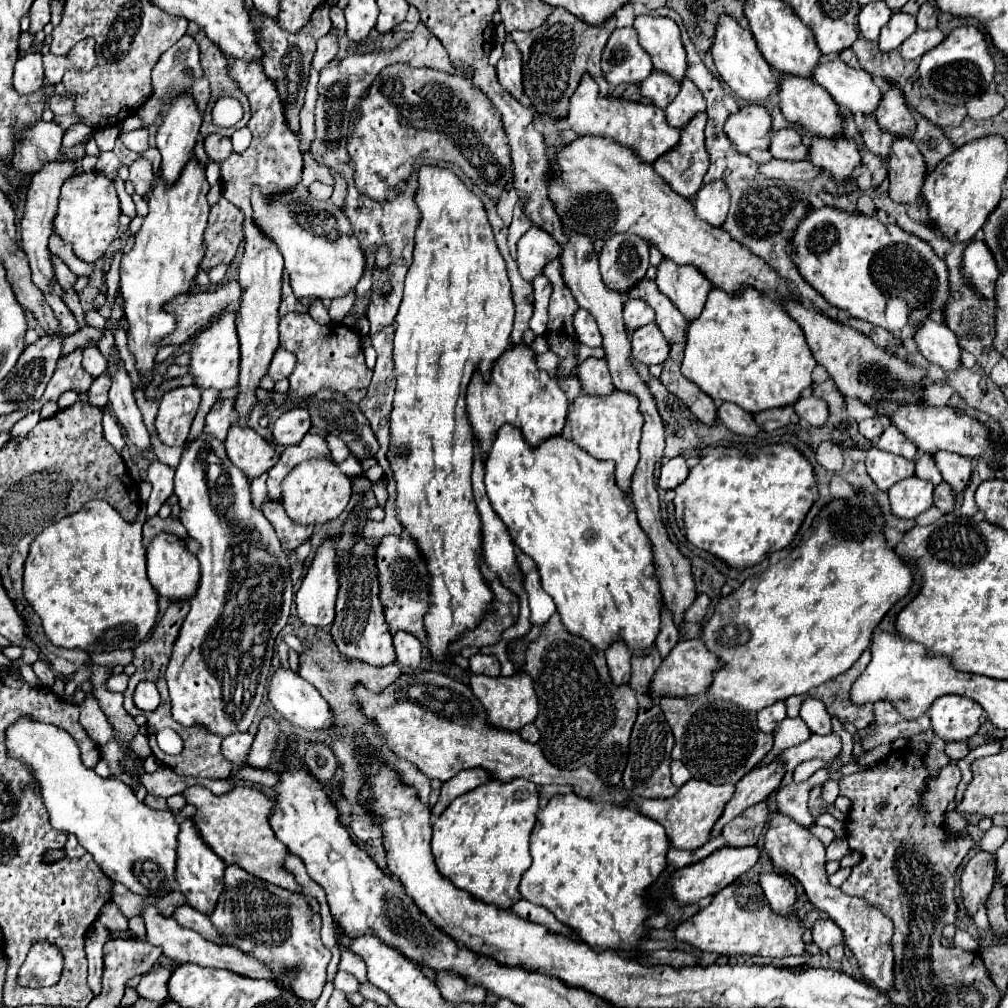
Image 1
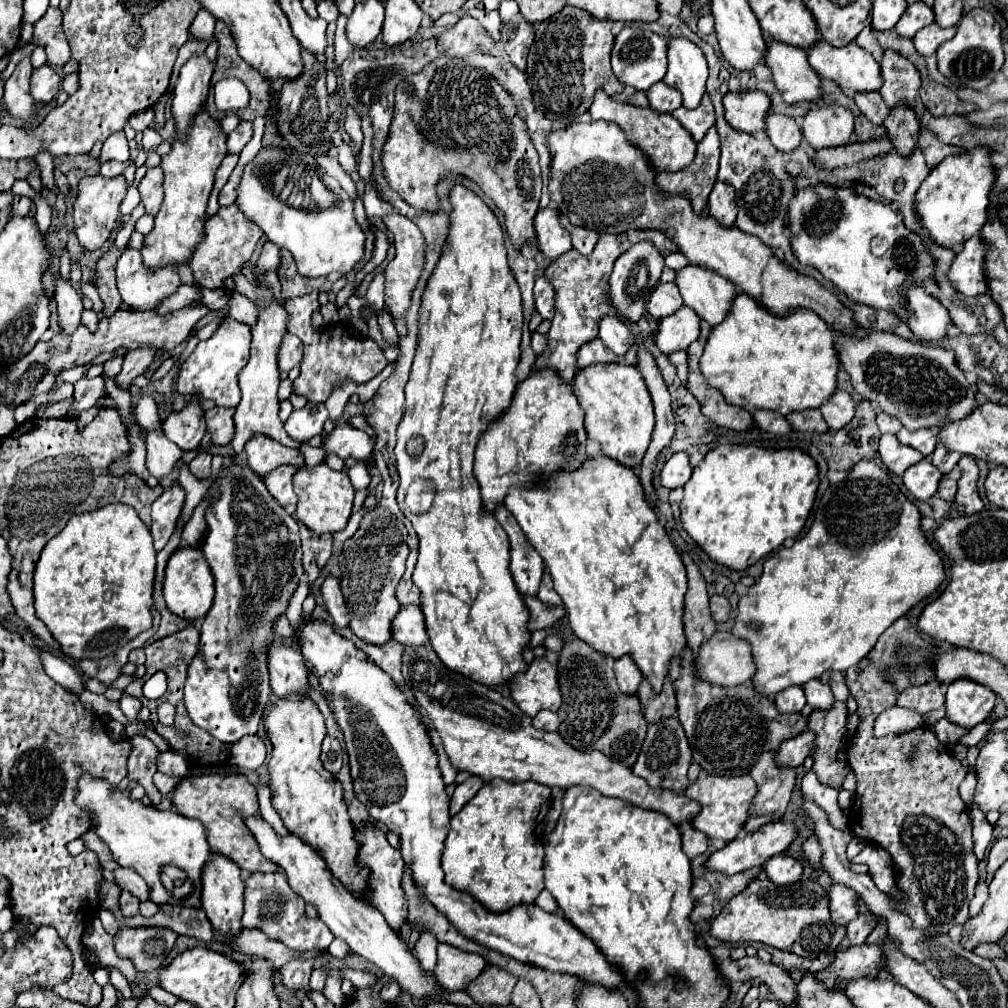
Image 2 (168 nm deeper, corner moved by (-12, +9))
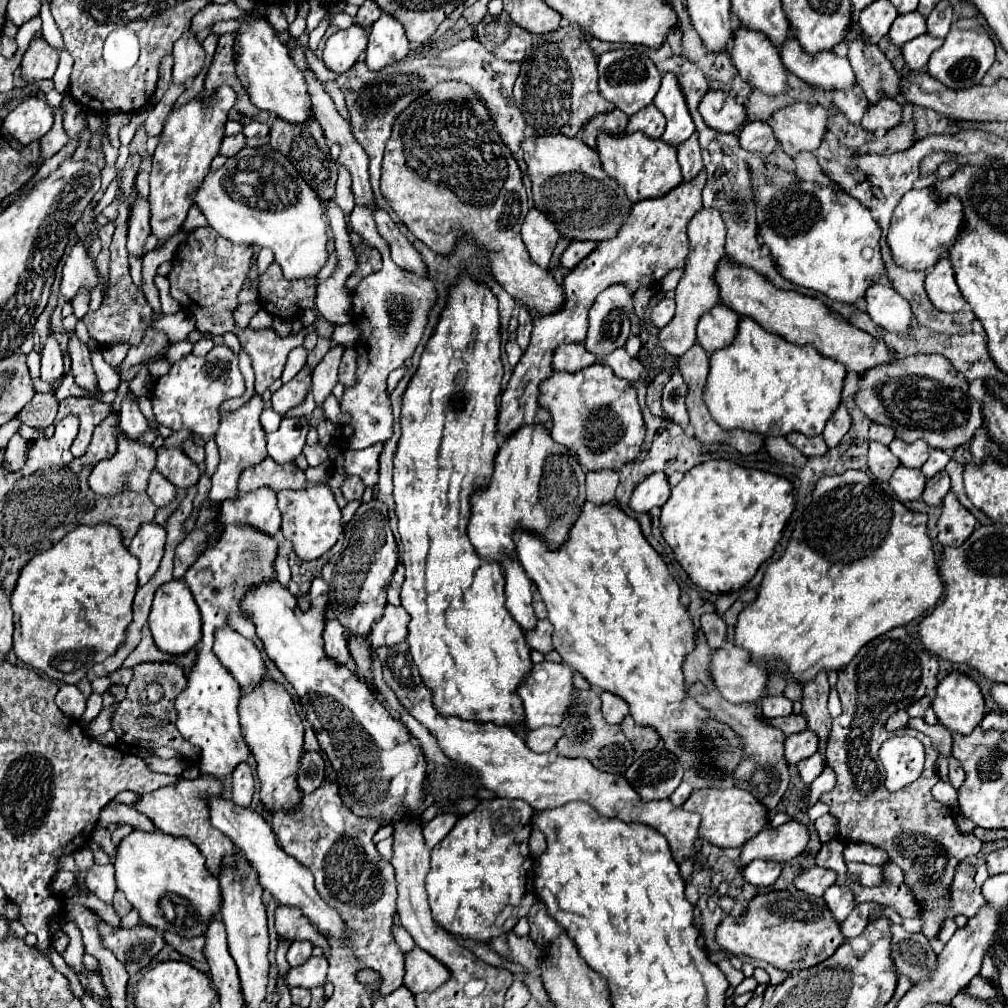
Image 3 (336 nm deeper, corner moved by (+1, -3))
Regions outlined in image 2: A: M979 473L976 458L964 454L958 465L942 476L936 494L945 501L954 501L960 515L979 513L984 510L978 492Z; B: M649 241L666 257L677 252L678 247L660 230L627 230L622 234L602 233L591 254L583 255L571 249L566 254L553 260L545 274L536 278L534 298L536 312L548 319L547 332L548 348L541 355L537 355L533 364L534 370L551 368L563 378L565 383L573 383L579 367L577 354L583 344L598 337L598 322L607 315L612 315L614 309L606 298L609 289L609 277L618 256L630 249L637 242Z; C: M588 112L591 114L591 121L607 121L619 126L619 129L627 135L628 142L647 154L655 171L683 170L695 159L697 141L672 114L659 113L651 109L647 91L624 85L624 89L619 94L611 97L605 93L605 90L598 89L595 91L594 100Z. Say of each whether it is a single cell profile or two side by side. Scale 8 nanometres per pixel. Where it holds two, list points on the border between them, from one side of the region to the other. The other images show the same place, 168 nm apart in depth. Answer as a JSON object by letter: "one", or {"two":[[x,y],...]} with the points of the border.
{"A":{"two":[[958,464],[961,475],[958,479],[954,500]]},"B":{"two":[[544,274],[544,277],[555,293],[554,313],[549,322]]},"C":{"two":[[611,97],[624,103],[648,107]]}}

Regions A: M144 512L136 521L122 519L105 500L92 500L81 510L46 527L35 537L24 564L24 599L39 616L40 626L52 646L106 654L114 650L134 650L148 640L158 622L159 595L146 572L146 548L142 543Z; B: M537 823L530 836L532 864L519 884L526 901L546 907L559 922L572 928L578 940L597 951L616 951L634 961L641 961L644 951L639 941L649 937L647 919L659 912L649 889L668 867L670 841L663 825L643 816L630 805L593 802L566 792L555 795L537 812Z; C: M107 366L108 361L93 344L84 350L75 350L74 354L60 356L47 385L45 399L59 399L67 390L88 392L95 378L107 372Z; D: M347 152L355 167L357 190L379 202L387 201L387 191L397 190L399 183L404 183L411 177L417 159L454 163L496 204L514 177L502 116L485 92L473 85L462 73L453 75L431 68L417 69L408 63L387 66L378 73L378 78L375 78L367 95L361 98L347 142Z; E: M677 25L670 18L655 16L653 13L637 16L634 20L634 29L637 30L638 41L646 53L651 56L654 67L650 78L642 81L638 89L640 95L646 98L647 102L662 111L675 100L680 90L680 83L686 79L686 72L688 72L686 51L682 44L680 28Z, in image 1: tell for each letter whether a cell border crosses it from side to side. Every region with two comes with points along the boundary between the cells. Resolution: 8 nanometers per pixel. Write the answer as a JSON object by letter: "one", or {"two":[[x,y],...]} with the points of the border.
{"A":"one","B":"one","C":{"two":[[82,350],[82,368],[96,377]]},"D":"one","E":{"two":[[654,70],[665,73],[679,84]]}}

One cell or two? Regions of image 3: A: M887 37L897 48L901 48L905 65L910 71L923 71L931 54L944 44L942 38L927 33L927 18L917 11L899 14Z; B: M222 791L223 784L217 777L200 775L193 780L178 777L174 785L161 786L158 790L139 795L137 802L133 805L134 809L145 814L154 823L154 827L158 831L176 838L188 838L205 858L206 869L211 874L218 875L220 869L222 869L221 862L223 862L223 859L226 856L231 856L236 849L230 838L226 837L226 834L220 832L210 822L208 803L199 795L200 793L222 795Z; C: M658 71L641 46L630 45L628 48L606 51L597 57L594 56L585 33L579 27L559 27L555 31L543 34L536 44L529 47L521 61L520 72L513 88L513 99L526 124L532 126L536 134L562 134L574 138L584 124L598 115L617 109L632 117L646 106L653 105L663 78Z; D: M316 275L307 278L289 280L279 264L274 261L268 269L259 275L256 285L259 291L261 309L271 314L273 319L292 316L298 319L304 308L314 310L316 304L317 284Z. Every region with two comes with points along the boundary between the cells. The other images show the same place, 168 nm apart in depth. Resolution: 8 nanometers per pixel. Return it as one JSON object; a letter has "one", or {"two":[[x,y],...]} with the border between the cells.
{"A":{"two":[[926,33],[907,40],[901,46],[901,49]]},"B":"one","C":{"two":[[597,57],[597,90],[615,108]]},"D":"one"}

